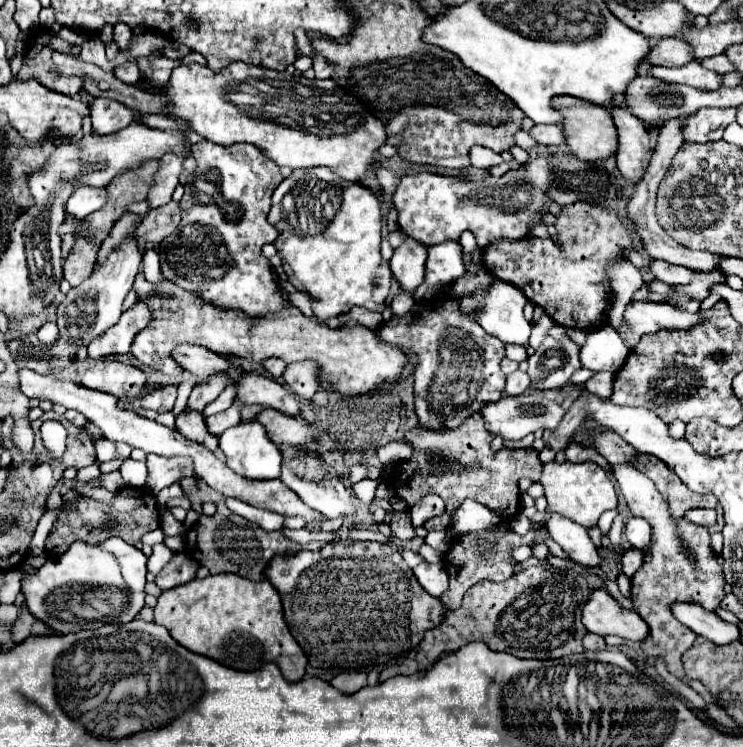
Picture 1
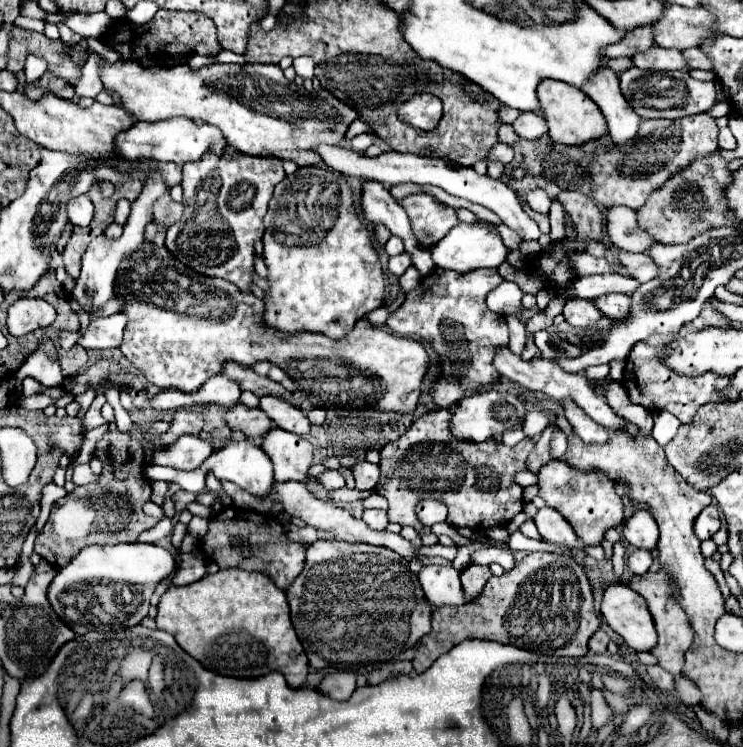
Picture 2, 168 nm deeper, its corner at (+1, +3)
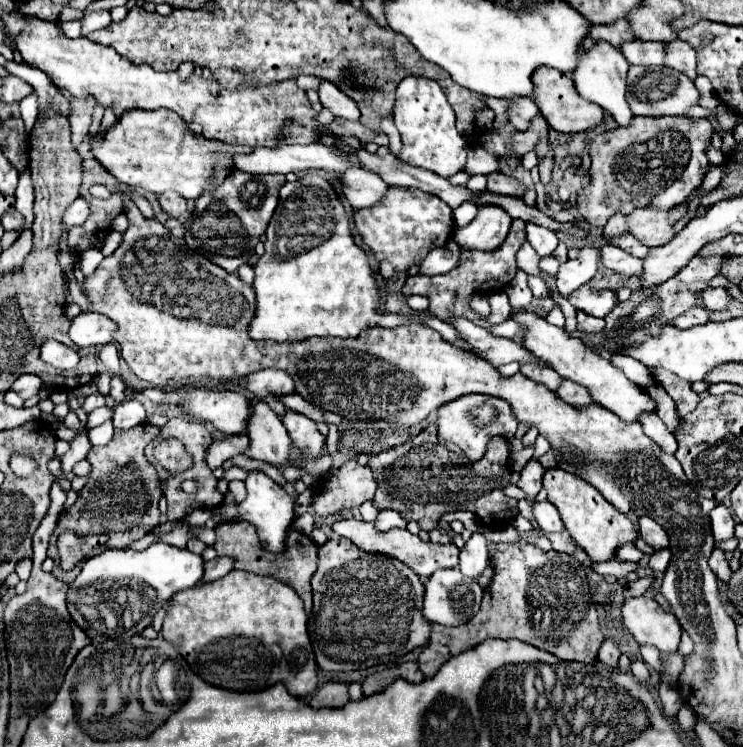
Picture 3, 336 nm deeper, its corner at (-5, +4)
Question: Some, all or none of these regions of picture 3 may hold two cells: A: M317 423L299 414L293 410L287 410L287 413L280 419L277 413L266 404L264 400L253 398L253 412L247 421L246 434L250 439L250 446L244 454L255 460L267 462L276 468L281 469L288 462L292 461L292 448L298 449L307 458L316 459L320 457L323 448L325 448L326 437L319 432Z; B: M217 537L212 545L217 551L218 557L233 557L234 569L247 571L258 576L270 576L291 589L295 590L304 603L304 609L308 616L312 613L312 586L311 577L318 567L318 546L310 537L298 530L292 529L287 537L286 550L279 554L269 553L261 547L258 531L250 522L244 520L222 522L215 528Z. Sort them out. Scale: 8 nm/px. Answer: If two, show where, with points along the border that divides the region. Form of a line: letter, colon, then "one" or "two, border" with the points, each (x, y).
A: two, border (282, 419), (282, 424), (290, 437), (293, 447)
B: one

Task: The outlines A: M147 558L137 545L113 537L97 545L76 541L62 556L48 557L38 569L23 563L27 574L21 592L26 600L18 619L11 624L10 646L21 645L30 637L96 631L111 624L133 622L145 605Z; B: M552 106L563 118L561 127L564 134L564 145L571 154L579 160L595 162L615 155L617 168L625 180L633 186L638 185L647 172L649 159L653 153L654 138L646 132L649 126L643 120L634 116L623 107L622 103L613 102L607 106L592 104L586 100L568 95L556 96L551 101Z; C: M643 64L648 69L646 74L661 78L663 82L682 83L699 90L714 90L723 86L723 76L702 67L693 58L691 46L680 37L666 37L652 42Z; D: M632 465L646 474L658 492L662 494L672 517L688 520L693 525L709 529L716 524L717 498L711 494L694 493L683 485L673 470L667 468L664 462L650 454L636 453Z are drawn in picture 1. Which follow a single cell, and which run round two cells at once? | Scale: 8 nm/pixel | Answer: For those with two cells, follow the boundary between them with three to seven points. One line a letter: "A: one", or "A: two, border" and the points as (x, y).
A: two, border (24, 604), (40, 620), (55, 632)
B: two, border (610, 111), (609, 114), (615, 127), (617, 138), (615, 155)
C: two, border (694, 60), (686, 61), (680, 65), (649, 64), (646, 66)
D: two, border (714, 509), (692, 508), (684, 515), (685, 517)

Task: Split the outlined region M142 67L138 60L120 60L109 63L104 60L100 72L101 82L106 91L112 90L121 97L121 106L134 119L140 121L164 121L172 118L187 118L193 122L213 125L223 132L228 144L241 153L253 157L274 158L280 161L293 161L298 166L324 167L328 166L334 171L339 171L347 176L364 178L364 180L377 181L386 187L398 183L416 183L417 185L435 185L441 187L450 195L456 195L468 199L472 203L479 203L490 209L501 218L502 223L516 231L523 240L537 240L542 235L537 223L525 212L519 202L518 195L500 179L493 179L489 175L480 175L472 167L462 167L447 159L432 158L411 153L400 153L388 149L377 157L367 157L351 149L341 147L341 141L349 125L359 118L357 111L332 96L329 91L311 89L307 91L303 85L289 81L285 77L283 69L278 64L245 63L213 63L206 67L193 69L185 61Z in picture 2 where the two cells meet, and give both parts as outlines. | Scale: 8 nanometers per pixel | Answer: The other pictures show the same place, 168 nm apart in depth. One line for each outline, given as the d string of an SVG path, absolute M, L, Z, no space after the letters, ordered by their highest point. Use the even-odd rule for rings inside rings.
M104 60L102 64L102 69L100 72L101 82L106 91L112 90L119 94L121 97L121 106L124 110L128 111L128 114L132 115L134 119L140 121L164 121L165 119L172 118L187 118L193 120L193 122L200 121L202 124L213 125L218 127L218 130L223 132L223 136L226 137L228 144L232 145L241 153L246 153L253 157L263 157L263 158L274 158L280 161L293 161L298 166L310 166L313 167L324 167L326 164L322 162L321 155L317 154L316 147L318 145L327 144L329 146L340 146L341 141L345 139L345 134L349 125L359 118L357 111L353 107L349 107L347 103L341 102L337 97L332 96L329 91L321 89L311 89L307 91L303 85L295 83L295 81L289 81L285 77L283 69L279 67L278 64L261 64L261 63L245 63L244 65L236 65L235 63L213 63L213 65L207 65L206 67L199 67L198 69L193 69L185 61L180 61L178 63L167 64L171 67L165 67L166 64L162 63L160 65L155 65L153 67L142 67L139 65L138 60L120 60L116 63L109 63Z
M327 144L316 147L317 154L321 155L322 162L330 169L339 171L347 176L364 178L364 180L377 181L386 187L394 186L398 183L416 183L417 185L435 185L441 187L450 195L456 195L463 199L468 199L472 203L479 203L483 207L490 209L495 215L501 218L502 223L516 231L523 240L537 240L542 235L537 223L525 212L519 202L518 195L510 189L500 179L493 179L489 175L480 175L472 167L462 167L447 159L432 158L411 153L400 153L388 149L377 157L367 157L363 153L358 153L341 146L329 146Z

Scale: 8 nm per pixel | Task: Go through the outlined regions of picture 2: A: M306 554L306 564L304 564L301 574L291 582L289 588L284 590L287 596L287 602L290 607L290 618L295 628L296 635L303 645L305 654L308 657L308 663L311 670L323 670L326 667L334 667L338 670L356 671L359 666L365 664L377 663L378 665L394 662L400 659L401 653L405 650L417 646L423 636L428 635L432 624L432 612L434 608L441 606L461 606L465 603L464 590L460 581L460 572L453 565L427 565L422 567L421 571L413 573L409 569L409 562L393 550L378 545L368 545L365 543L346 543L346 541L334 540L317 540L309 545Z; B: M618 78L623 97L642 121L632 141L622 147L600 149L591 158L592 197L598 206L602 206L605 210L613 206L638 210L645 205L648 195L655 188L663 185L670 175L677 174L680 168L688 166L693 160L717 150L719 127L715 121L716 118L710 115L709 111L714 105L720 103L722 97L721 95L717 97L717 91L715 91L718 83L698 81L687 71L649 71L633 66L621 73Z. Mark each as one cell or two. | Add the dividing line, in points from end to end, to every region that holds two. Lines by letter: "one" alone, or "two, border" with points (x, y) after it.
A: two, border (418, 575), (418, 582), (424, 597), (433, 608)
B: two, border (708, 112), (696, 112), (679, 118), (649, 118), (642, 120)

